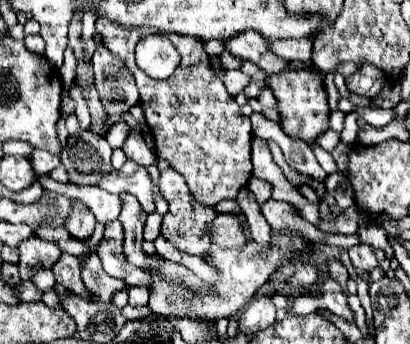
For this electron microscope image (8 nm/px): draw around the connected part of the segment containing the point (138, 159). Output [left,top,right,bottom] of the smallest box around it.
[121,131,157,167]

